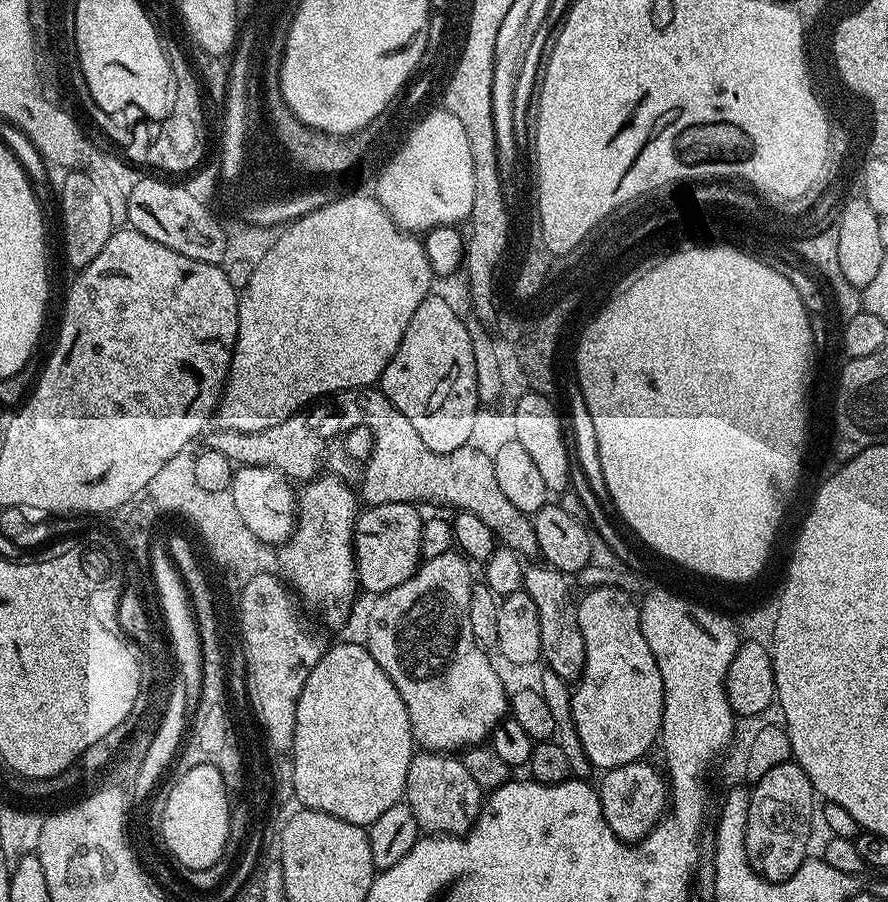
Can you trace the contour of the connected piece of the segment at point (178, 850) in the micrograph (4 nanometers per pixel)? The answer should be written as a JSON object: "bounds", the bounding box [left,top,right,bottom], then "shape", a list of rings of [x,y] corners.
{"bounds":[158,765,230,870],"shape":[[[214,765],[192,766],[179,775],[176,785],[167,789],[168,797],[158,833],[164,839],[169,854],[180,863],[181,869],[203,870],[213,866],[224,856],[230,823],[230,797],[223,776]]]}

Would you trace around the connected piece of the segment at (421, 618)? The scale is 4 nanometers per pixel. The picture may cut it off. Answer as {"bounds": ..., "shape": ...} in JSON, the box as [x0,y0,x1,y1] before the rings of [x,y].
{"bounds":[366,550,510,753],"shape":[[[453,550],[424,560],[416,573],[402,586],[377,595],[371,605],[366,647],[374,662],[394,682],[408,711],[415,743],[421,749],[455,753],[473,745],[483,745],[505,719],[510,708],[510,696],[492,665],[487,651],[478,646],[474,630],[470,630],[470,598],[474,577],[467,556]]]}

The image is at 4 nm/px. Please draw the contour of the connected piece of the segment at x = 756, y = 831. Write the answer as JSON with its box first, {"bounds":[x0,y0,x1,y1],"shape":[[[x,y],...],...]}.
{"bounds":[744,762,814,884],"shape":[[[789,762],[782,766],[774,766],[774,770],[768,771],[761,780],[755,781],[753,788],[756,789],[750,792],[746,800],[746,815],[744,818],[744,859],[750,862],[753,873],[759,876],[761,881],[770,884],[783,884],[784,880],[795,874],[795,872],[804,865],[804,861],[809,859],[810,856],[810,852],[808,852],[808,839],[812,836],[812,800],[814,801],[812,783],[810,782],[810,778],[806,778],[806,774],[796,763]]]}

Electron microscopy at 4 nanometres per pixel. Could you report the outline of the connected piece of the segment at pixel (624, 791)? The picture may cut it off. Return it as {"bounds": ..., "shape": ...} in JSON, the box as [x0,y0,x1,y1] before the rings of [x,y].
{"bounds":[596,760,668,843],"shape":[[[643,760],[609,768],[601,775],[603,778],[596,788],[607,825],[616,837],[628,843],[636,843],[648,836],[663,819],[668,806],[668,785],[663,776],[648,763]]]}

